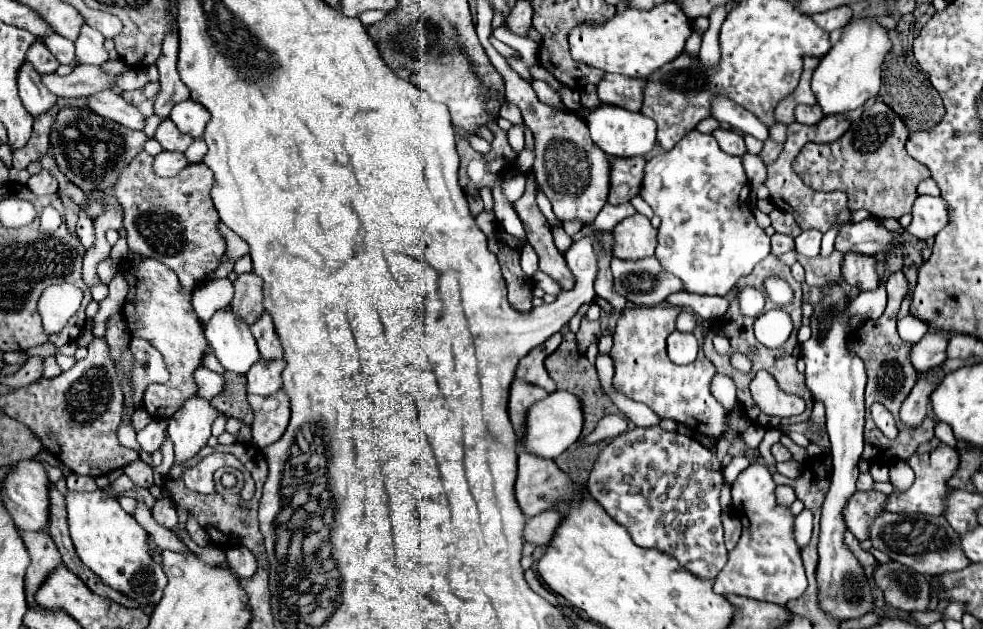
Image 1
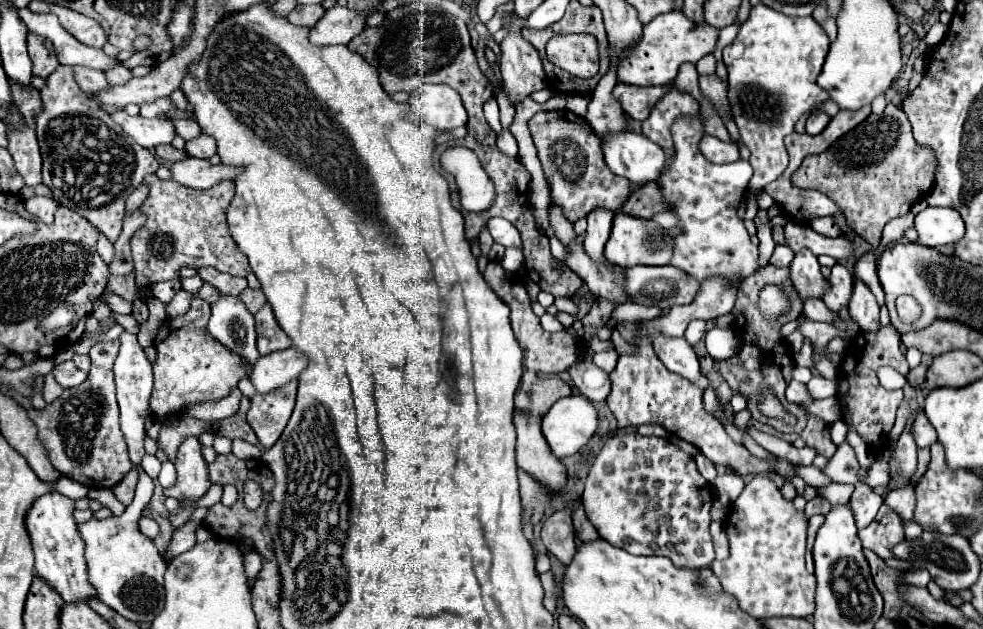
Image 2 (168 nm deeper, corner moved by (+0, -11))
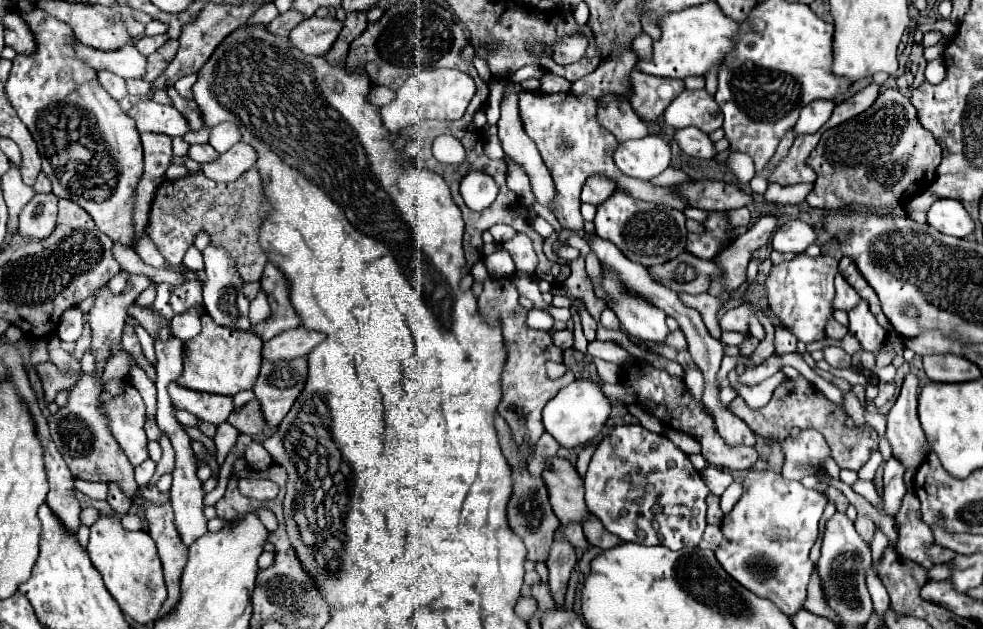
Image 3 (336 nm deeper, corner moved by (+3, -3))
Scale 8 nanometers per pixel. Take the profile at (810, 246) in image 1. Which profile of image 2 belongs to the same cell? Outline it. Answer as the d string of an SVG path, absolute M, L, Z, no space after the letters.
M803 249L795 255L791 263L791 285L793 291L799 295L799 299L805 303L807 299L821 299L823 293L831 287L829 279L825 279L819 271L819 261L817 257L809 251Z

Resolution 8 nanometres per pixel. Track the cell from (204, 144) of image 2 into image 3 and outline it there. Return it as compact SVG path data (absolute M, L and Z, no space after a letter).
M204 143L204 145L192 145L188 149L188 157L194 159L196 163L208 163L208 161L214 161L218 157L218 153L214 151L212 145Z

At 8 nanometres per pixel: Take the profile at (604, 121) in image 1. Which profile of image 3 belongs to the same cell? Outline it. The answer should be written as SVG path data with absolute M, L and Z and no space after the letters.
M658 135L628 139L614 151L614 163L624 175L650 181L670 165L670 147Z

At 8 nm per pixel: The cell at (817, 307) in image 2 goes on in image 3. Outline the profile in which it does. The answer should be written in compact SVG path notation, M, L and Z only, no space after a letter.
M834 317L828 319L828 323L826 323L826 335L828 335L828 337L832 337L832 339L842 339L846 333L848 333L848 327L844 327L844 325L840 325L838 321L834 321Z

